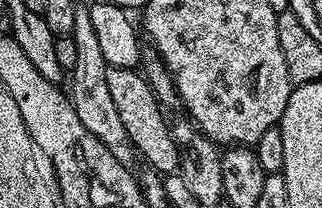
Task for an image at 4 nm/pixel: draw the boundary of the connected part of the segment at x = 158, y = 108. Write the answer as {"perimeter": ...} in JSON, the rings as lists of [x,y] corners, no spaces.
{"perimeter":[[[108,66],[105,81],[109,84],[109,96],[113,96],[113,105],[121,115],[121,124],[125,124],[125,132],[129,132],[129,140],[138,157],[144,158],[150,169],[163,176],[176,173],[179,168],[179,149],[171,134],[169,118],[163,115],[164,107],[151,85],[147,83],[146,77],[138,69]]]}

